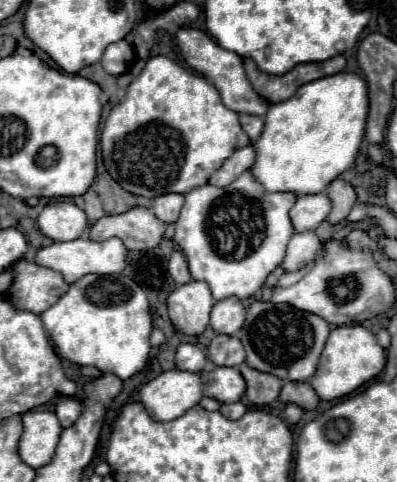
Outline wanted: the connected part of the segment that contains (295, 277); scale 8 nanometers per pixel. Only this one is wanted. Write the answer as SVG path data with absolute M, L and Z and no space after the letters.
M308 264L306 268L300 268L298 272L284 272L284 274L282 274L282 278L278 280L278 286L290 286L290 284L298 282L298 280L300 280L300 278L310 270L310 268L312 268L312 264Z

